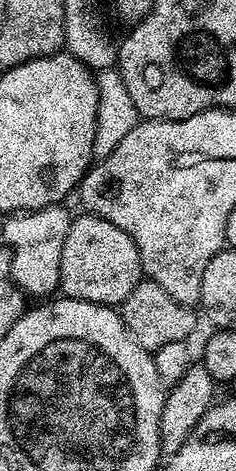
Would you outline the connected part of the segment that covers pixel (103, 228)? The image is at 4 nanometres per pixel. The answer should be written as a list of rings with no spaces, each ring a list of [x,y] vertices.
[[[91,214],[71,221],[61,249],[59,291],[63,297],[102,306],[118,306],[143,279],[142,261],[135,241],[114,224]]]

